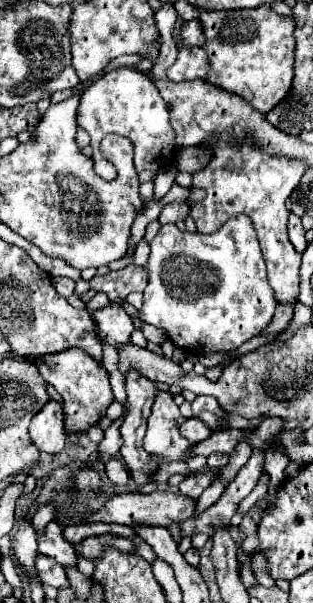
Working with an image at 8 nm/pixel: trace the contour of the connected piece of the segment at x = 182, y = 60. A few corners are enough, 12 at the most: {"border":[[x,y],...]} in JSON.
{"border":[[178,16],[172,38],[178,58],[168,68],[172,82],[206,80],[208,56],[200,46],[184,46]]}

